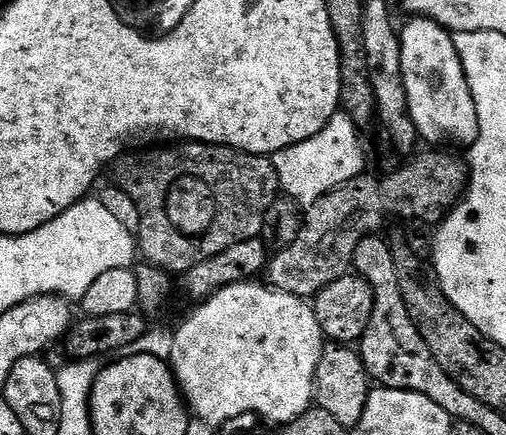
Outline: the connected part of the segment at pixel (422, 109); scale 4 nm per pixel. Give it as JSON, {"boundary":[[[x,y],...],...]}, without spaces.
{"boundary":[[[414,17],[411,23],[401,28],[400,53],[402,54],[402,76],[408,97],[408,109],[412,121],[416,125],[419,136],[426,139],[427,144],[438,149],[468,149],[478,136],[478,118],[476,117],[476,101],[472,97],[472,89],[468,85],[468,77],[464,73],[464,65],[460,53],[454,44],[454,36],[436,21]]]}

